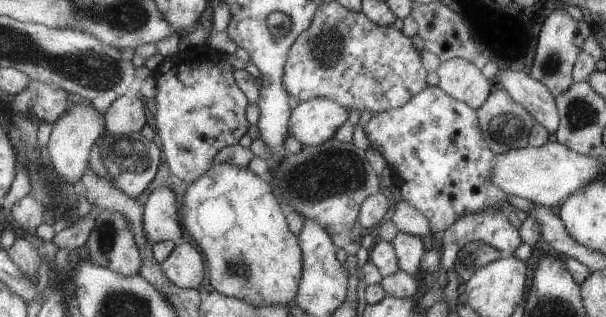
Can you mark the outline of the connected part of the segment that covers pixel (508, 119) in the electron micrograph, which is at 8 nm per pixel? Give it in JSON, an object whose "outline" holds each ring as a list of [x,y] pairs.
{"outline":[[[506,89],[491,93],[476,114],[481,137],[496,154],[529,146],[534,117]]]}

